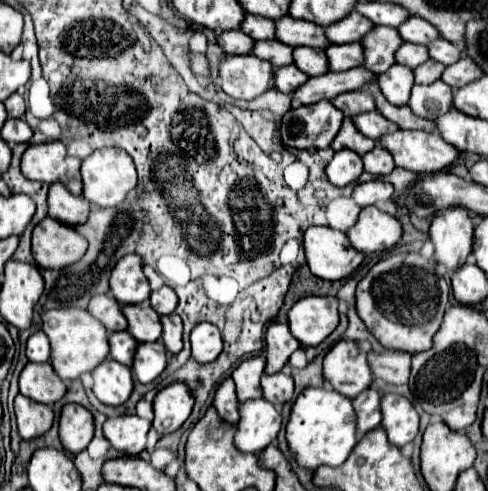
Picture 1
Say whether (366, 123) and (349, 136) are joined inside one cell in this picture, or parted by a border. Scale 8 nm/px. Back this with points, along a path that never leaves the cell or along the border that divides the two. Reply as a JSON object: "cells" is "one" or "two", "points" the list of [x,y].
{"cells":"two","points":[[351,117],[351,121],[354,123],[354,126],[362,134],[364,134],[364,136],[367,136],[368,138],[373,138],[377,143]]}

